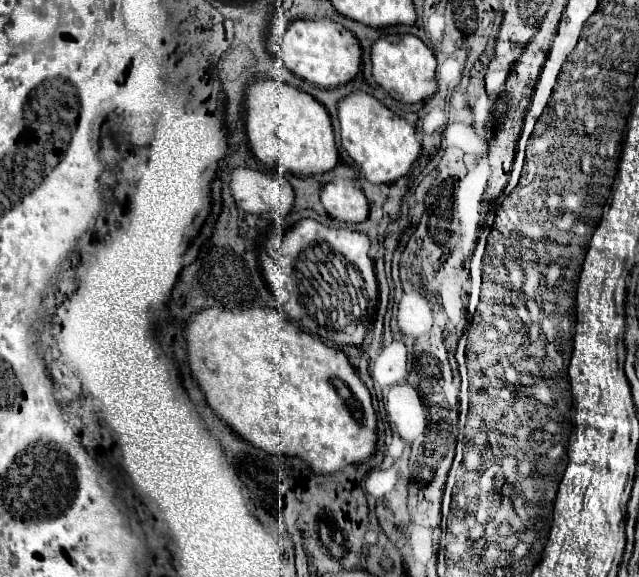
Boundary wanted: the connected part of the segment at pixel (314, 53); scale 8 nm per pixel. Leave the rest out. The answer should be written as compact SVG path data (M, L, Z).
M276 8L270 18L270 36L268 36L268 50L276 54L288 70L292 70L296 76L320 86L320 88L332 88L346 84L352 80L360 70L360 44L356 36L346 30L342 24L336 24L332 20L302 20L292 18L284 24L282 12Z

